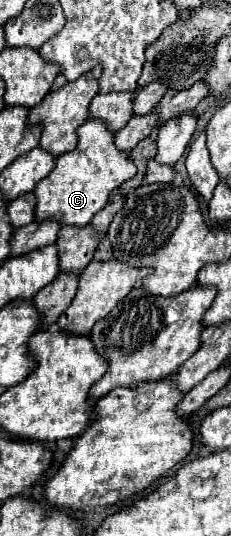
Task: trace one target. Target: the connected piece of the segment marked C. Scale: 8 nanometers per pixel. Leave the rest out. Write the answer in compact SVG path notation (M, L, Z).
M88 119L78 129L78 147L70 153L58 155L52 173L36 185L36 221L52 219L84 227L108 203L110 193L134 175L136 165L130 161L128 153L116 149L114 133L106 129L106 123Z

